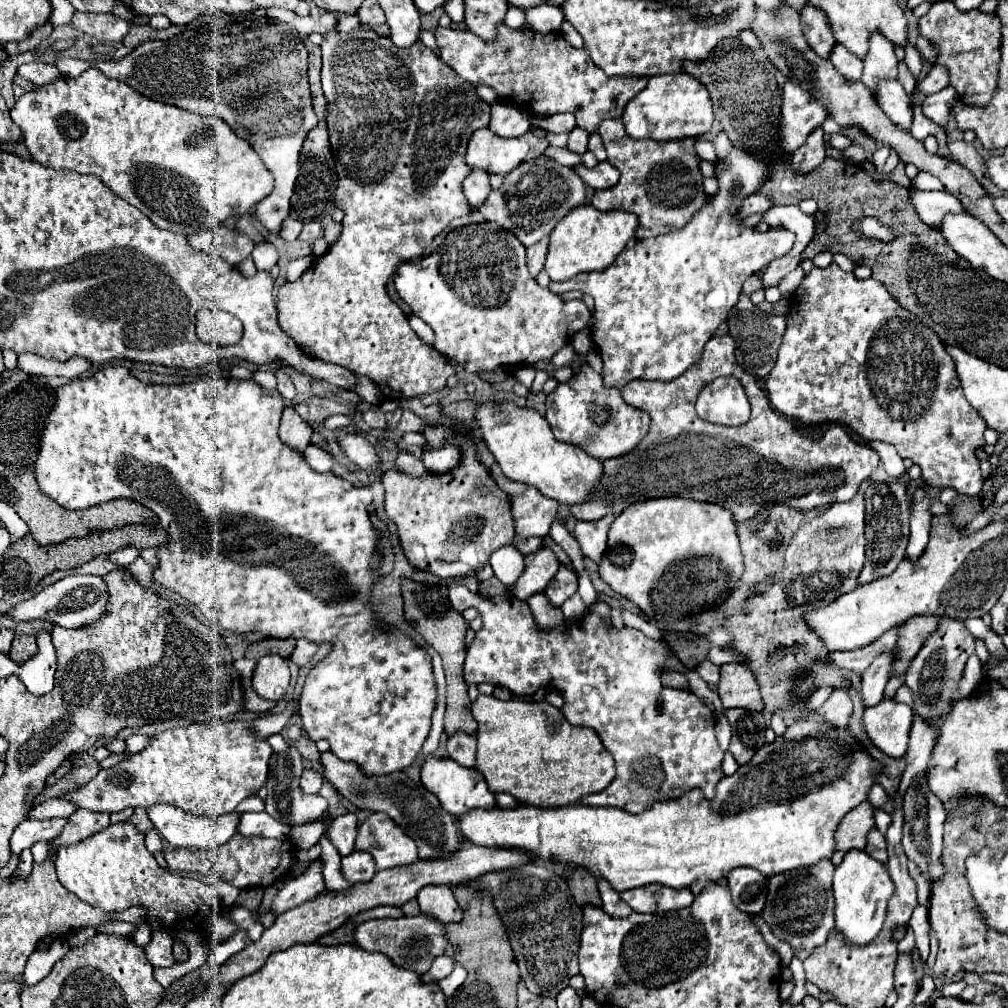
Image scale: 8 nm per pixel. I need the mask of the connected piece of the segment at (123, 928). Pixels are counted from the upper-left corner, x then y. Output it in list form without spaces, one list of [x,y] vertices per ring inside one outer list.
[[[113,923],[113,925],[101,925],[97,927],[97,931],[101,933],[117,933],[117,935],[131,935],[133,931],[133,925],[131,923]]]

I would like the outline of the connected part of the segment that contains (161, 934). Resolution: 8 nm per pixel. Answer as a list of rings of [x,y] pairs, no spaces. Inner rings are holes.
[[[157,929],[155,933],[151,933],[151,941],[145,947],[145,955],[153,967],[171,967],[177,963],[171,945],[173,937],[165,929]]]

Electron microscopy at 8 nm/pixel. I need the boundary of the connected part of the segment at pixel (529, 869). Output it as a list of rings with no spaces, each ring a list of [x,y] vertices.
[[[527,861],[521,867],[493,871],[463,885],[475,885],[477,891],[491,893],[527,989],[535,995],[557,997],[569,985],[569,979],[579,973],[577,951],[583,931],[583,909],[575,903],[561,869]]]

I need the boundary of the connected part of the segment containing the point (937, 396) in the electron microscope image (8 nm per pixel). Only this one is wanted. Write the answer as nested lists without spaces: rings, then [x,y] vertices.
[[[831,263],[825,269],[813,267],[805,275],[805,279],[801,281],[801,285],[797,287],[797,291],[791,297],[791,311],[789,311],[789,319],[787,319],[787,331],[783,335],[781,347],[777,351],[775,367],[769,373],[765,387],[767,387],[767,393],[769,393],[771,407],[777,413],[781,413],[781,415],[791,417],[793,421],[797,421],[797,425],[803,425],[803,427],[809,427],[809,429],[817,431],[817,429],[821,429],[823,425],[829,425],[829,423],[843,423],[849,429],[853,429],[855,433],[859,433],[863,439],[867,439],[867,441],[883,441],[883,443],[895,445],[897,447],[897,453],[901,457],[909,457],[915,465],[921,467],[921,479],[923,479],[925,485],[929,485],[929,487],[951,487],[957,493],[963,493],[963,495],[969,495],[969,497],[975,497],[975,495],[981,493],[981,487],[985,483],[985,477],[981,475],[979,459],[977,459],[975,451],[977,449],[983,449],[987,445],[985,443],[985,437],[983,437],[983,433],[987,429],[985,419],[963,397],[963,389],[961,389],[959,377],[955,373],[955,363],[947,355],[947,351],[945,351],[941,339],[935,335],[935,331],[927,329],[927,325],[921,325],[921,321],[915,315],[911,317],[911,311],[903,309],[887,293],[887,289],[883,285],[879,285],[877,281],[873,281],[873,279],[863,279],[861,281],[853,273],[841,271],[837,263]]]

